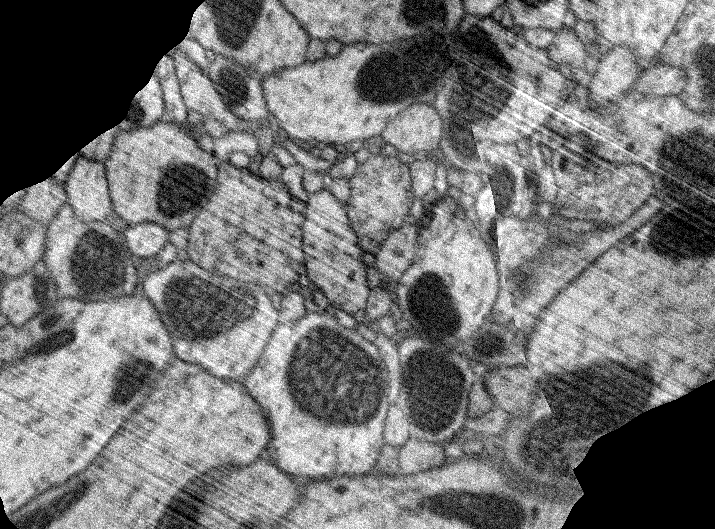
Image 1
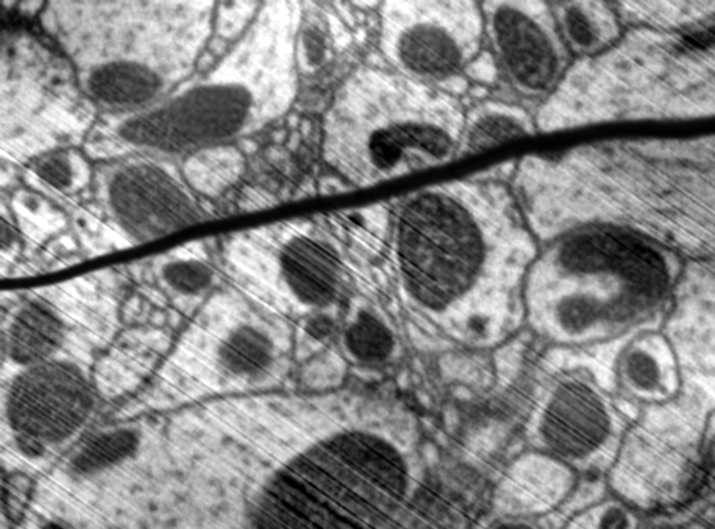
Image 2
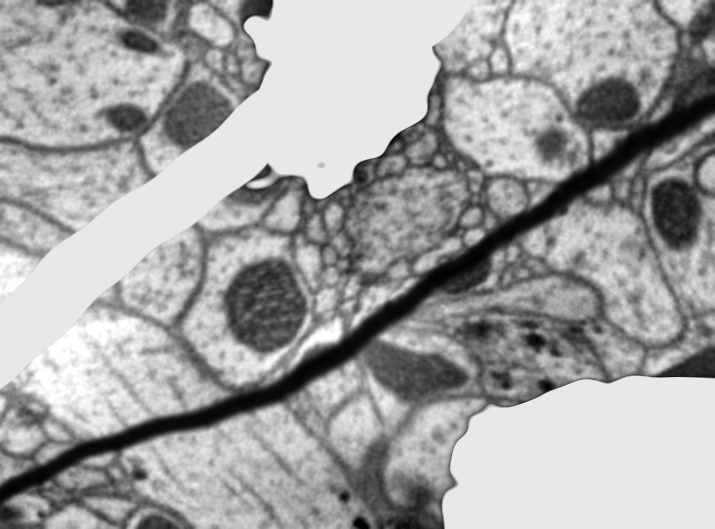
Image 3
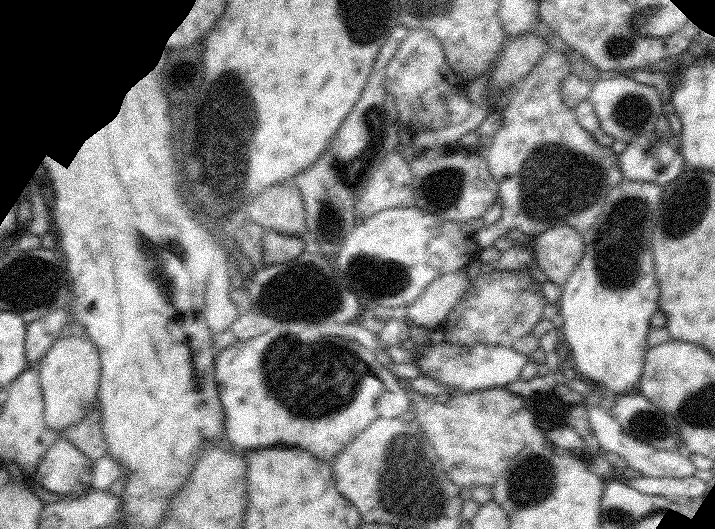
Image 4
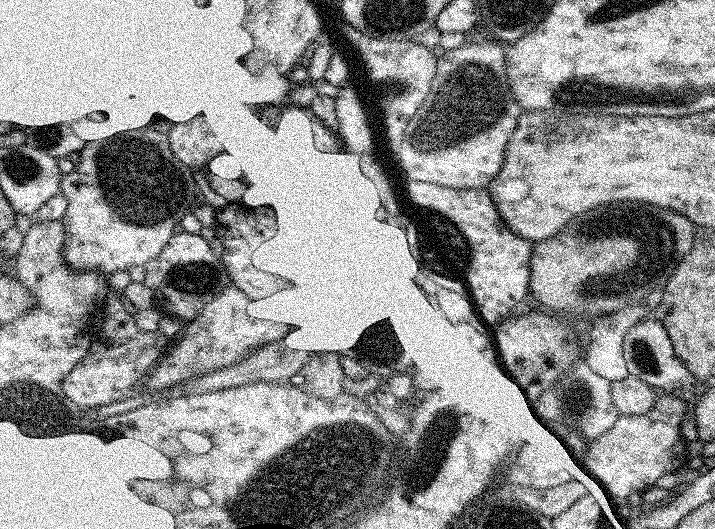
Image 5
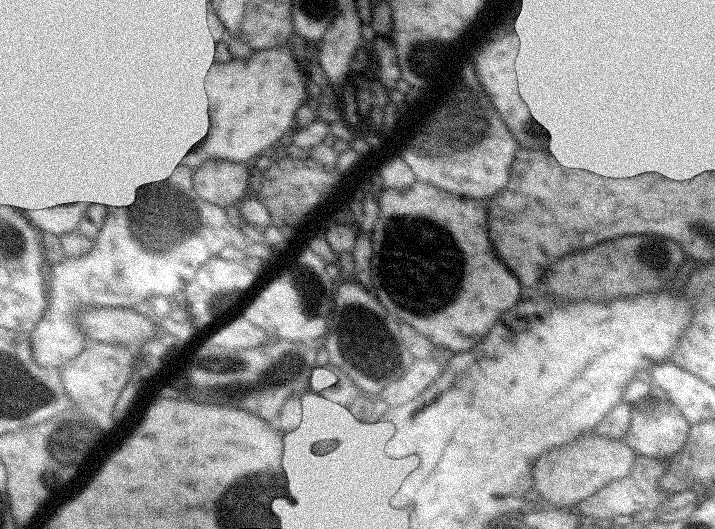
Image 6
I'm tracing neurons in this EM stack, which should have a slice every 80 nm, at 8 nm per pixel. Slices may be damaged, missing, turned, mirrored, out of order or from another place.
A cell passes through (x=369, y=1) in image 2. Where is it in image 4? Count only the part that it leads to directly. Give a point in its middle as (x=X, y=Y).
(x=663, y=463)

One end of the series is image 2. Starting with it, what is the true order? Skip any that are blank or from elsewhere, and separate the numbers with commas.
2, 5, 1, 4, 6, 3

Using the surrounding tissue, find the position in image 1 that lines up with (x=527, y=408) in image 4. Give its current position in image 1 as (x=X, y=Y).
(x=273, y=194)

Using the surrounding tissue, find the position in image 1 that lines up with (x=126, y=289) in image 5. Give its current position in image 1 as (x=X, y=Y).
(x=542, y=147)

